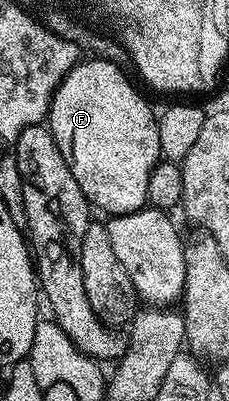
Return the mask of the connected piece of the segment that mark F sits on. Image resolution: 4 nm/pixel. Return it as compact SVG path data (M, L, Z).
M103 58L83 59L62 80L50 104L48 127L60 146L60 154L70 163L72 178L86 195L86 203L110 216L123 216L147 207L148 180L160 161L160 134L156 112L134 89L134 84L121 72L119 65Z

